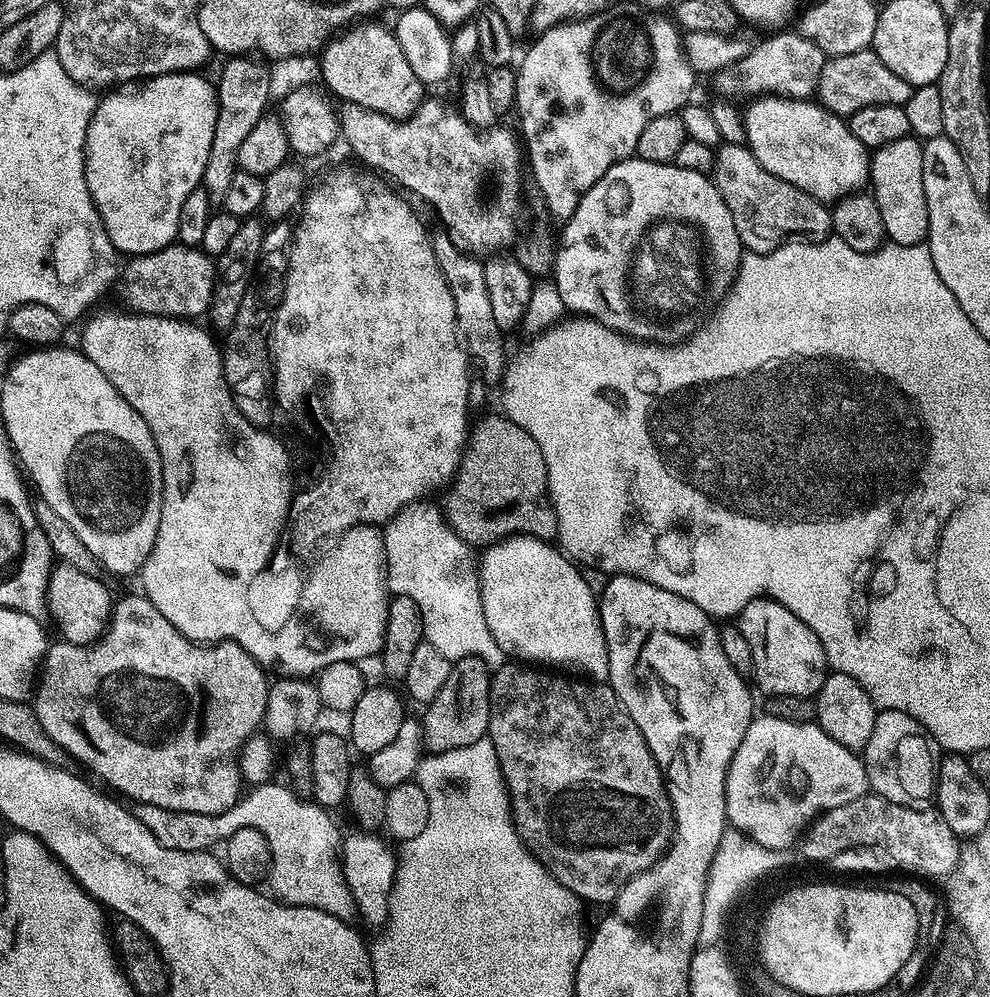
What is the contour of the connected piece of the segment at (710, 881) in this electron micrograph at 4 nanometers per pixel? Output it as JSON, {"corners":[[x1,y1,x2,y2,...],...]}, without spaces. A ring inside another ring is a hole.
{"corners":[[737,828,725,829,719,846,712,856,707,869,701,904,701,920,697,941,702,944,716,944,725,931,726,917,737,898,743,893,742,887,772,871,792,865,798,860,797,851,791,848,766,847,754,842]]}

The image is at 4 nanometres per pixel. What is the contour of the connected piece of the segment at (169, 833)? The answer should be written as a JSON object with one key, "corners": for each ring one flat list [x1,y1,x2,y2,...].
{"corners":[[276,783,255,785,241,795,233,808,222,814,190,814,166,810,153,804,137,803,134,815,162,846,170,850,206,852,215,849,216,843,219,845,227,841,238,830,254,828,266,838,270,846,270,892,275,899,285,904,322,910,339,920,355,921,358,909,354,894,350,894,350,886,346,886,342,863,342,833,332,821,333,813,296,795,287,783]]}

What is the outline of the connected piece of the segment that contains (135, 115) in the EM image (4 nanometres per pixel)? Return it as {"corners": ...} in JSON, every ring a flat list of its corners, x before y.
{"corners":[[171,72,119,85,99,97,90,118,84,143,86,186,110,242,125,257,150,255,173,243,178,234,178,214,182,214,182,205,190,190,201,187,206,158,210,158,218,102,216,84,200,75,204,74]]}

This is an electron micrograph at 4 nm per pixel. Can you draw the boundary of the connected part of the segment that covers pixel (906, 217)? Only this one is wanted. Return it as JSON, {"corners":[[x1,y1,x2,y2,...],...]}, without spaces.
{"corners":[[909,134,906,138,898,138,898,142,890,142,890,146,882,146,875,149,870,156,870,195,878,202,878,214,882,214,882,224,884,226,885,237,891,243,898,246,914,246,915,244,923,244,928,238,928,227,930,226,930,214,926,210,926,190,922,186,922,150,923,143,916,136]]}

